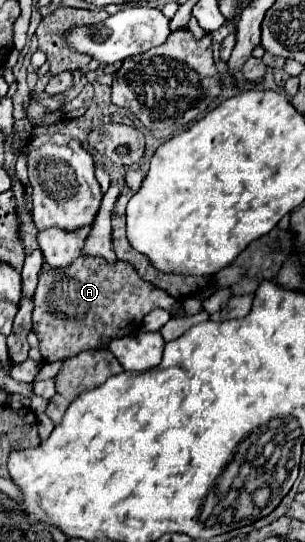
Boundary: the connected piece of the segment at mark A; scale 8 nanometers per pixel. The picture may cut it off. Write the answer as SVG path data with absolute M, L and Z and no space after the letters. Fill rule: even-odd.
M80 255L64 269L52 269L44 263L34 293L32 329L38 335L42 359L54 363L74 357L80 351L102 349L112 339L136 333L144 315L158 307L170 311L172 317L187 316L183 309L180 314L176 313L182 305L162 289L142 281L132 265L122 261L110 265L102 257Z

